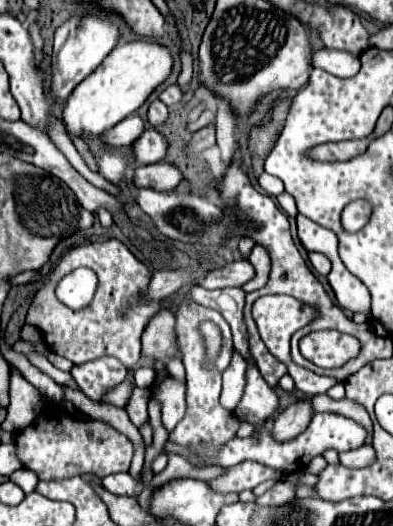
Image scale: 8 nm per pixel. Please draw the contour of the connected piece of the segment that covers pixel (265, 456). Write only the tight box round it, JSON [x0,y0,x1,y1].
[217,413,367,471]

